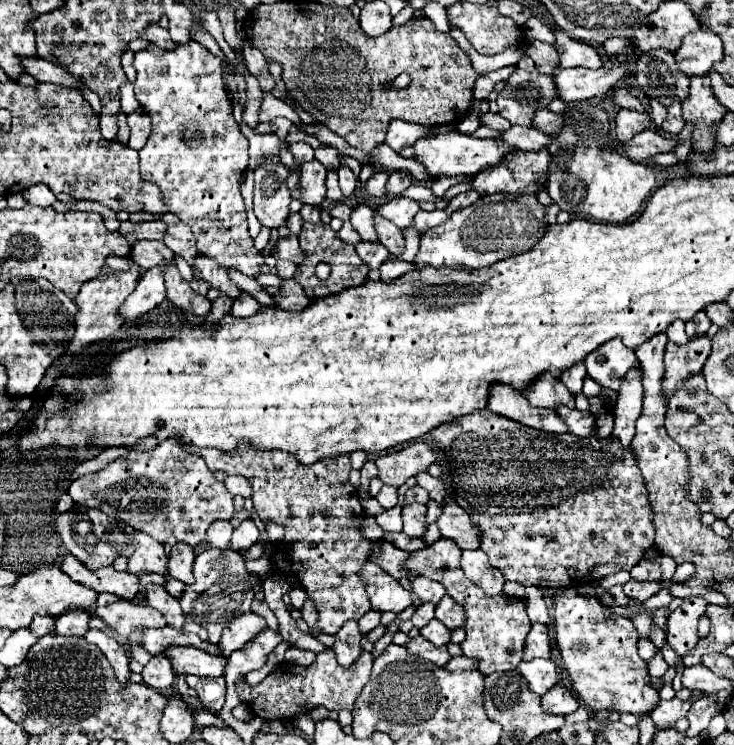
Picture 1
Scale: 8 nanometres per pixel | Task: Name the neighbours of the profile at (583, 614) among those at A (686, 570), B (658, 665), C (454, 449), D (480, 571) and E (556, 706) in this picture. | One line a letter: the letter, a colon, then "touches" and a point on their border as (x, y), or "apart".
A: apart
B: touches (647, 670)
C: touches (564, 588)
D: apart
E: touches (576, 696)

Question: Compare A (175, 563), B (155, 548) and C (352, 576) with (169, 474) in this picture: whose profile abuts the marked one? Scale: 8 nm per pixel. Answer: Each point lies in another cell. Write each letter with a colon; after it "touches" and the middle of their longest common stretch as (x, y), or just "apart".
A: touches (187, 543)
B: touches (150, 535)
C: touches (198, 455)

